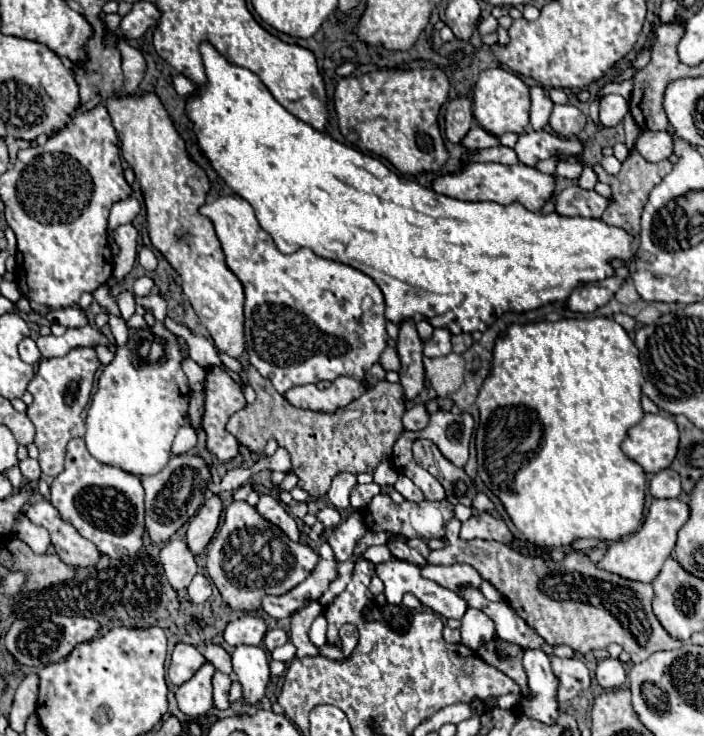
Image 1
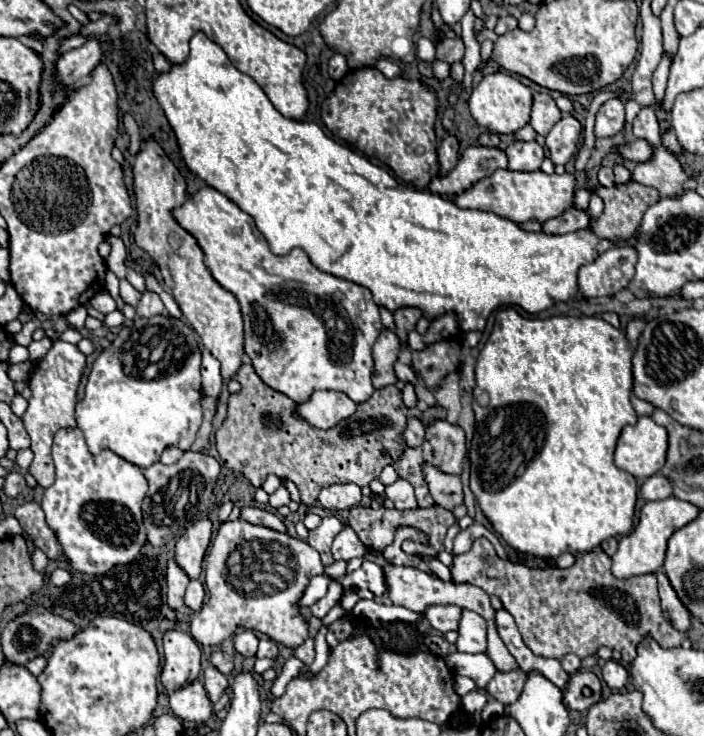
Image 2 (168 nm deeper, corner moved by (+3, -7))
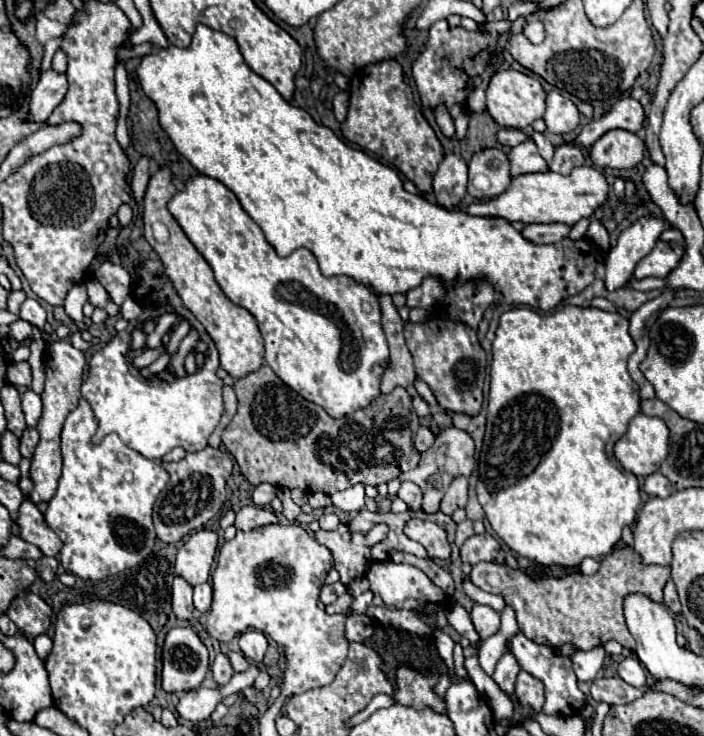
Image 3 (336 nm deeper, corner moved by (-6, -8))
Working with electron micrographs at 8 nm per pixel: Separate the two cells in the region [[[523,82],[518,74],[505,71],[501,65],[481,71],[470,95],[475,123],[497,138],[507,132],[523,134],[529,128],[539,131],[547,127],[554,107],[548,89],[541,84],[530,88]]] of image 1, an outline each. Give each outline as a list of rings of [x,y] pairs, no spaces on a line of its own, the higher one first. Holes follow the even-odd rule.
[[[501,65],[481,71],[470,95],[475,123],[497,138],[507,132],[523,134],[529,129],[530,87],[523,82],[518,74],[505,71]]]
[[[536,84],[530,88],[531,104],[529,109],[530,126],[529,128],[539,131],[547,127],[549,118],[554,107],[554,101],[550,99],[548,89]]]

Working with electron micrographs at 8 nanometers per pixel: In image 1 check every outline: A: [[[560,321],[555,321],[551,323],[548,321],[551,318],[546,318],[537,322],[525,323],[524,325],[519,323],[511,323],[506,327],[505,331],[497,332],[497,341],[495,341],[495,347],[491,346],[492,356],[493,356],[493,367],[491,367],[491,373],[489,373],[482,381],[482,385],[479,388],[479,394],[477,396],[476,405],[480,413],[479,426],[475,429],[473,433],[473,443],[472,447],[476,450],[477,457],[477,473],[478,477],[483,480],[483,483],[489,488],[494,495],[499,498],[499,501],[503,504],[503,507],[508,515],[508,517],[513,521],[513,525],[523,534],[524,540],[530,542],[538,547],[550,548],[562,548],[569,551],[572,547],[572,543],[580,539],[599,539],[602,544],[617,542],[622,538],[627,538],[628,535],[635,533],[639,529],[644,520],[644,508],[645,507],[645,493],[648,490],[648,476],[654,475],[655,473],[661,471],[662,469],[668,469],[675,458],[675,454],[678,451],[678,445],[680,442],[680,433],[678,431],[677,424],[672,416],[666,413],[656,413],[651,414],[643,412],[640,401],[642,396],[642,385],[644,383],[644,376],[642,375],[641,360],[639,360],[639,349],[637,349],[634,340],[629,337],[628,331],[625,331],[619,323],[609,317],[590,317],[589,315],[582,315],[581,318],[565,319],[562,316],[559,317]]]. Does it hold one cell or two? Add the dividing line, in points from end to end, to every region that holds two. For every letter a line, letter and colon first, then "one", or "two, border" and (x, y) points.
A: two, border (646, 414), (628, 430), (620, 448), (640, 466), (647, 476)

